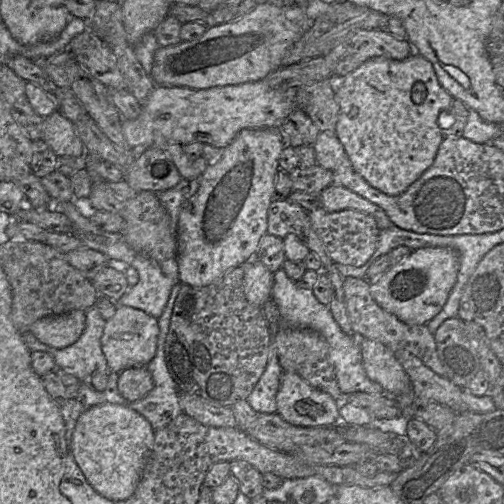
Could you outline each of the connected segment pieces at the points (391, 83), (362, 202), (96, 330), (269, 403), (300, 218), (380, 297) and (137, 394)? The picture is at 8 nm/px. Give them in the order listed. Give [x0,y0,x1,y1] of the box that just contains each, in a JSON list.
[[334,53,454,196],[320,184,380,216],[22,305,111,382],[246,343,283,414],[267,199,333,269],[370,247,460,325],[117,366,154,401]]

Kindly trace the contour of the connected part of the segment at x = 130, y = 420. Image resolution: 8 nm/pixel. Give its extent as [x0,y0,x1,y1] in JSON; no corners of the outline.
[72,403,155,501]

